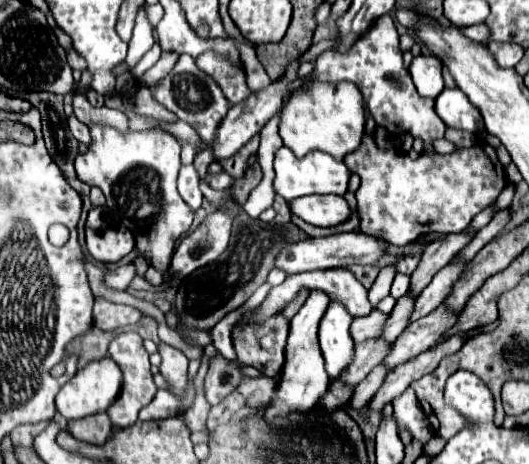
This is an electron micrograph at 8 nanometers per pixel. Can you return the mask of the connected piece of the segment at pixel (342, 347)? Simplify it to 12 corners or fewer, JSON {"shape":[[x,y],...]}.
{"shape":[[340,301],[320,321],[326,371],[332,379],[352,361],[352,319]]}

